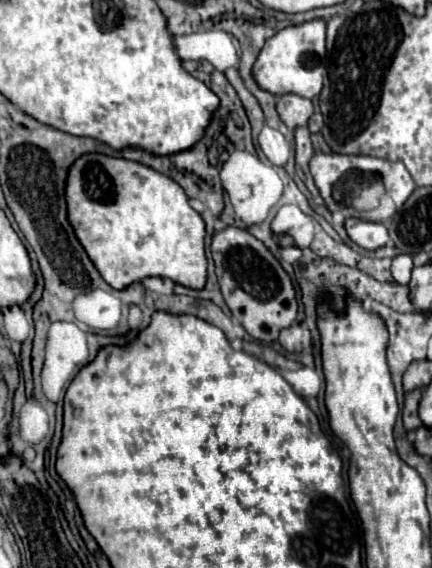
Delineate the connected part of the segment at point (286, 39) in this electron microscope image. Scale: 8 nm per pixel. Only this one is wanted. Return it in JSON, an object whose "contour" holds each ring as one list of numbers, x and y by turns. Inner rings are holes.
{"contour":[[312,19,302,25,290,25,278,31,274,37,266,39,252,67,252,75,258,87,272,95,294,93,312,99,322,91,322,77,326,73,324,57,326,57,326,21]]}

